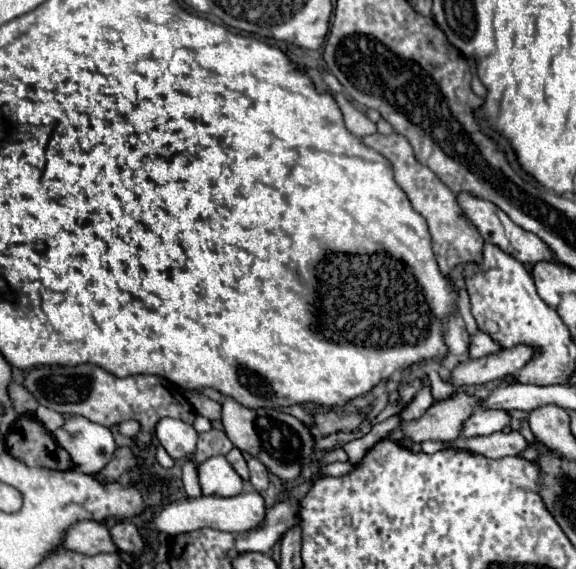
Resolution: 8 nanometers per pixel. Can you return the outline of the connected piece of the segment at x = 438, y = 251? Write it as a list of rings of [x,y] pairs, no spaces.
[[[374,132],[370,136],[364,136],[362,142],[392,162],[394,180],[398,180],[398,186],[410,198],[414,210],[426,218],[428,228],[430,228],[430,236],[432,236],[432,250],[434,250],[440,272],[444,276],[448,276],[460,264],[480,262],[482,260],[482,246],[484,246],[480,232],[460,210],[456,194],[446,184],[442,184],[440,178],[428,166],[420,164],[414,158],[414,152],[412,152],[412,146],[408,144],[408,140],[404,140],[404,136],[398,136],[398,134],[384,136],[380,132]]]

